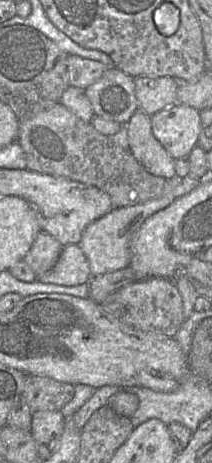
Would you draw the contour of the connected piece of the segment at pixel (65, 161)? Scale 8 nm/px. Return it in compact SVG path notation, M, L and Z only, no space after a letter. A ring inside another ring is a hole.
M57 103L32 118L21 120L17 142L21 145L26 158L26 169L61 176L95 186L108 194L114 207L128 207L159 197L164 190L166 179L150 174L134 157L128 143L127 124L121 124L119 132L114 135L99 133L91 122L85 122L68 108Z

